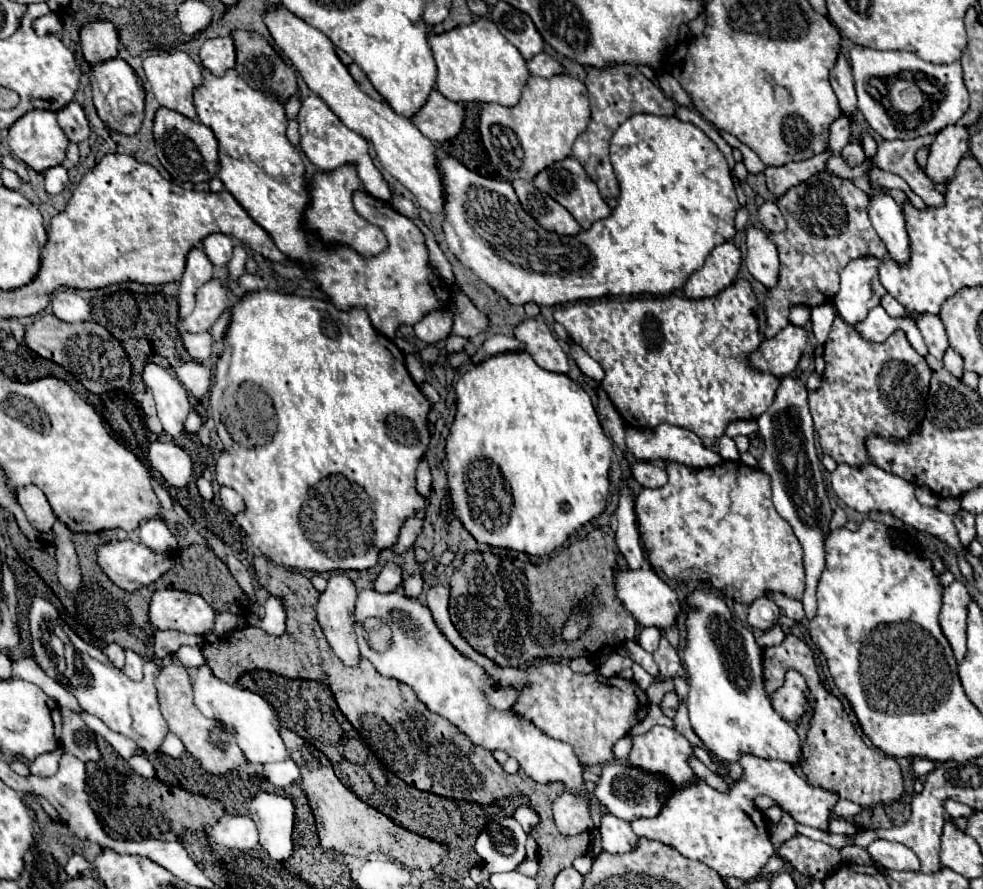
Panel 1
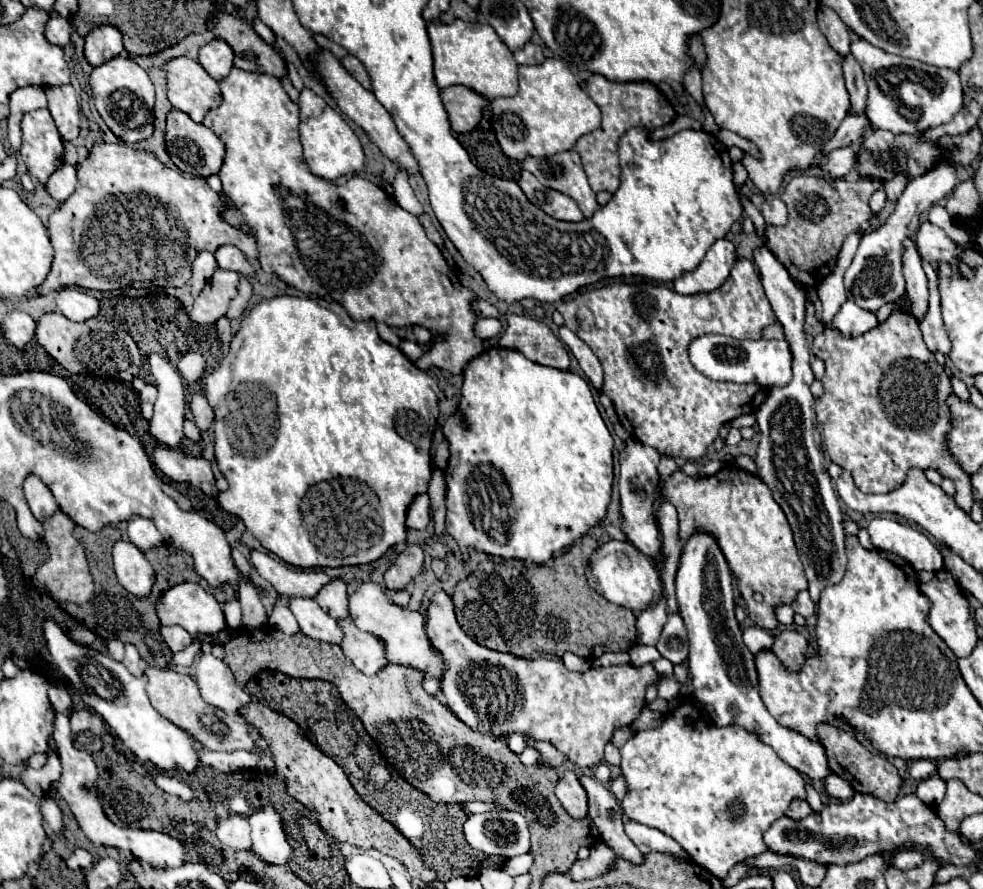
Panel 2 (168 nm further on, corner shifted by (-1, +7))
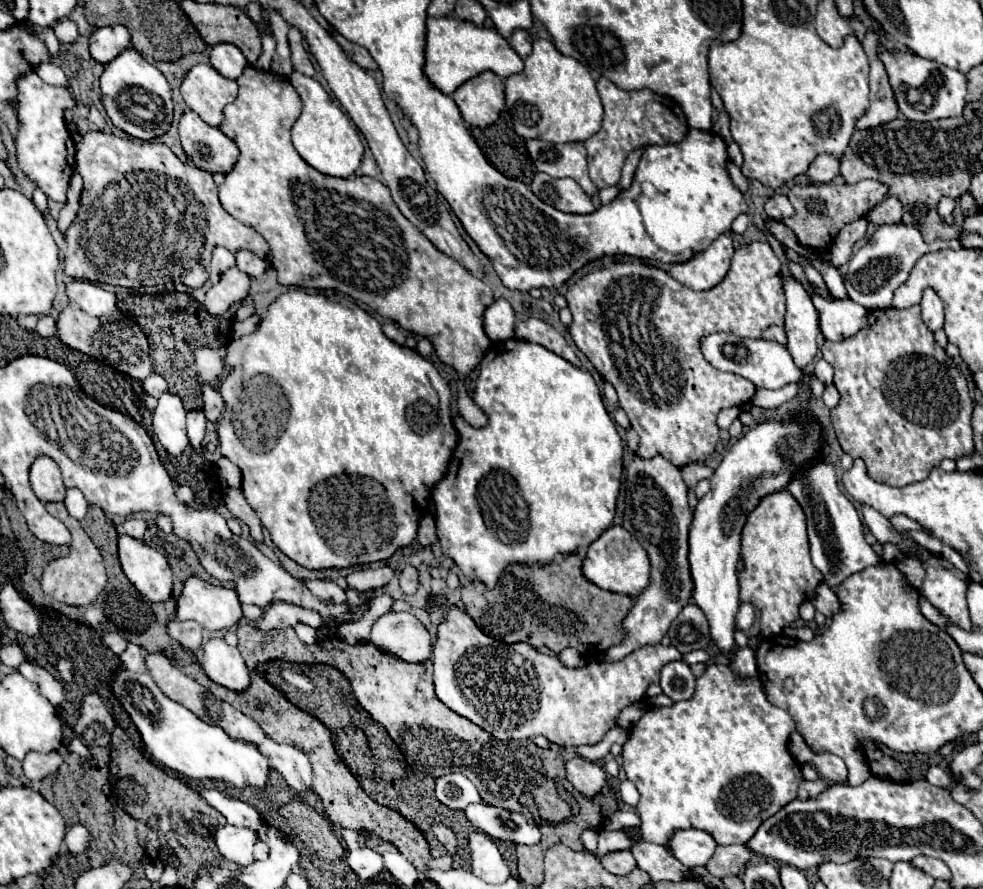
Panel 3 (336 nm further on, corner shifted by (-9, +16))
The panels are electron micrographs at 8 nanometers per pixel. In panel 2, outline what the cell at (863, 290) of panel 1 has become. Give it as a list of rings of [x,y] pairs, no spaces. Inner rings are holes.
[[[938,163],[936,169],[916,177],[908,183],[902,197],[896,203],[896,211],[872,233],[866,233],[860,241],[856,257],[844,275],[846,297],[854,301],[858,307],[868,311],[878,311],[884,303],[900,299],[904,289],[904,275],[902,275],[902,255],[904,255],[904,239],[912,237],[918,231],[920,215],[932,207],[936,201],[946,197],[956,185],[956,169],[950,163]]]

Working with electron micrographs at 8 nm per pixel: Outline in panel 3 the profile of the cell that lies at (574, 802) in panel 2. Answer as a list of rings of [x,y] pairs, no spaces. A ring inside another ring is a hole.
[[[580,756],[566,762],[566,778],[586,798],[592,798],[594,794],[598,794],[606,782],[604,770],[598,764],[584,760]]]

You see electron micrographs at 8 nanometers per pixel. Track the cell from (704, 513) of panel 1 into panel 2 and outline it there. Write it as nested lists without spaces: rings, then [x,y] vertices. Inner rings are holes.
[[[734,465],[730,469],[724,467],[718,473],[718,477],[712,475],[712,477],[704,477],[704,479],[696,479],[696,477],[686,475],[684,471],[676,471],[664,485],[664,497],[678,509],[682,539],[688,539],[696,531],[706,531],[718,539],[722,553],[724,553],[732,573],[738,579],[738,589],[740,589],[746,605],[750,607],[752,621],[756,623],[756,627],[762,627],[768,631],[776,629],[778,619],[776,619],[774,609],[778,605],[792,603],[796,599],[796,593],[808,589],[808,581],[804,577],[804,569],[802,569],[802,563],[800,563],[800,557],[798,557],[798,551],[796,551],[796,545],[792,539],[792,529],[784,517],[784,511],[772,499],[768,485],[762,479],[758,479]],[[754,591],[760,591],[764,595],[762,603],[756,603],[752,599]]]

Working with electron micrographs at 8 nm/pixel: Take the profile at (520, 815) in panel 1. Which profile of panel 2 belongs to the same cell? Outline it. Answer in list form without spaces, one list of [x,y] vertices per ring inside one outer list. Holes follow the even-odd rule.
[[[480,801],[460,803],[460,807],[462,807],[462,811],[464,811],[464,813],[470,813],[470,815],[474,815],[474,813],[486,813],[486,811],[490,811],[490,809],[496,809],[496,807],[492,807],[492,805],[480,803]]]

